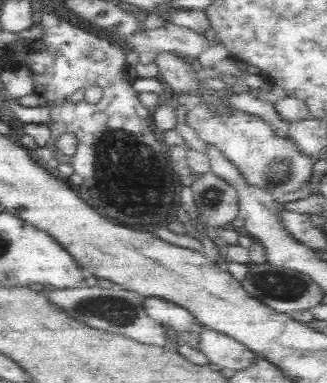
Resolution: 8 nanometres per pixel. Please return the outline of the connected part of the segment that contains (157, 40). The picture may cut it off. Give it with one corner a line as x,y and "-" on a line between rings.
167,22
165,26
155,29
140,30
127,38
127,46
137,50
139,63
134,67
137,78
156,78
159,67
156,57
161,52
177,54
194,64
203,52
209,50
218,40
209,40
205,34
185,29

